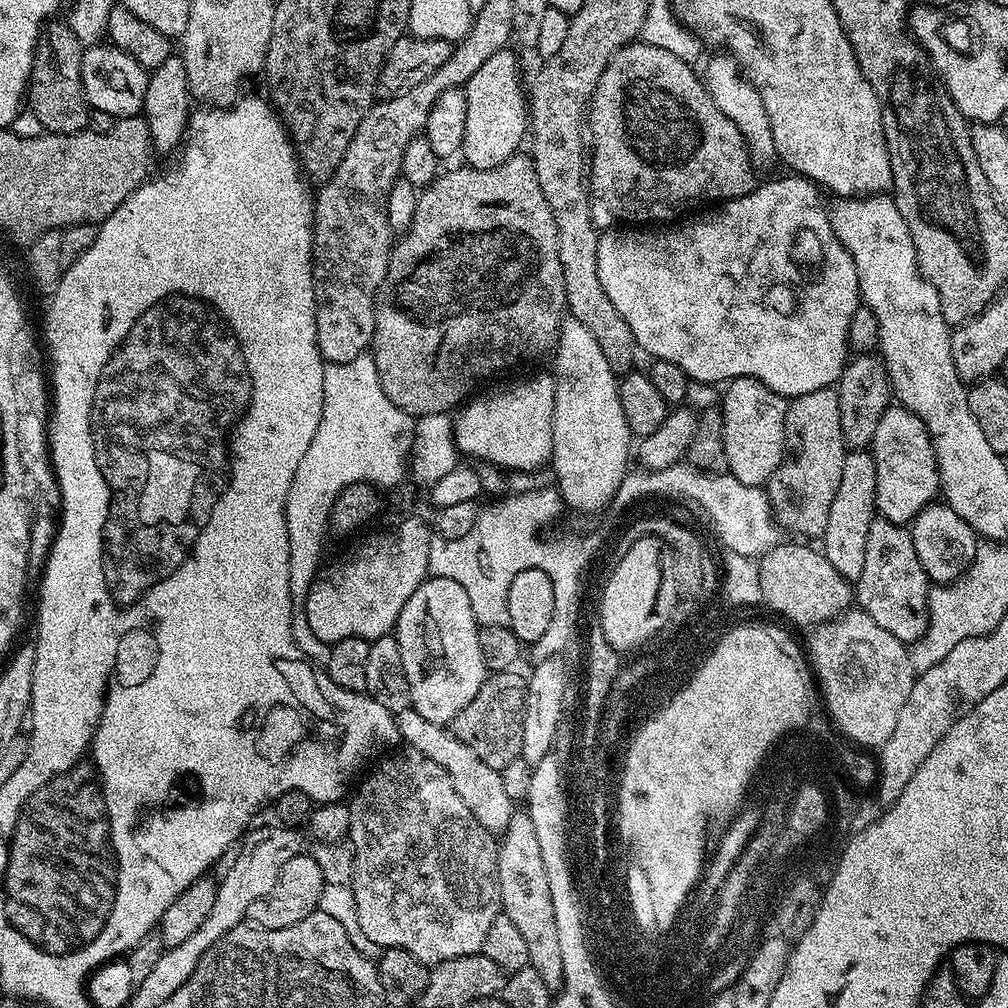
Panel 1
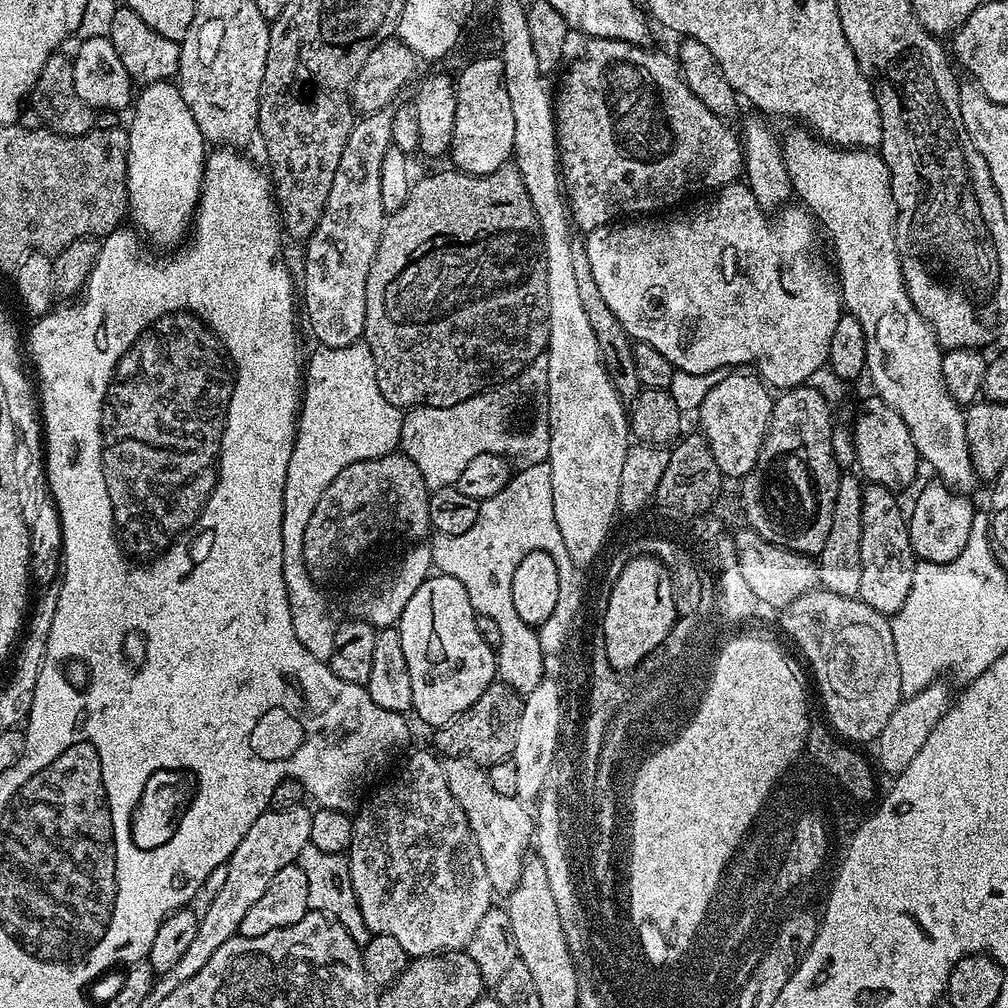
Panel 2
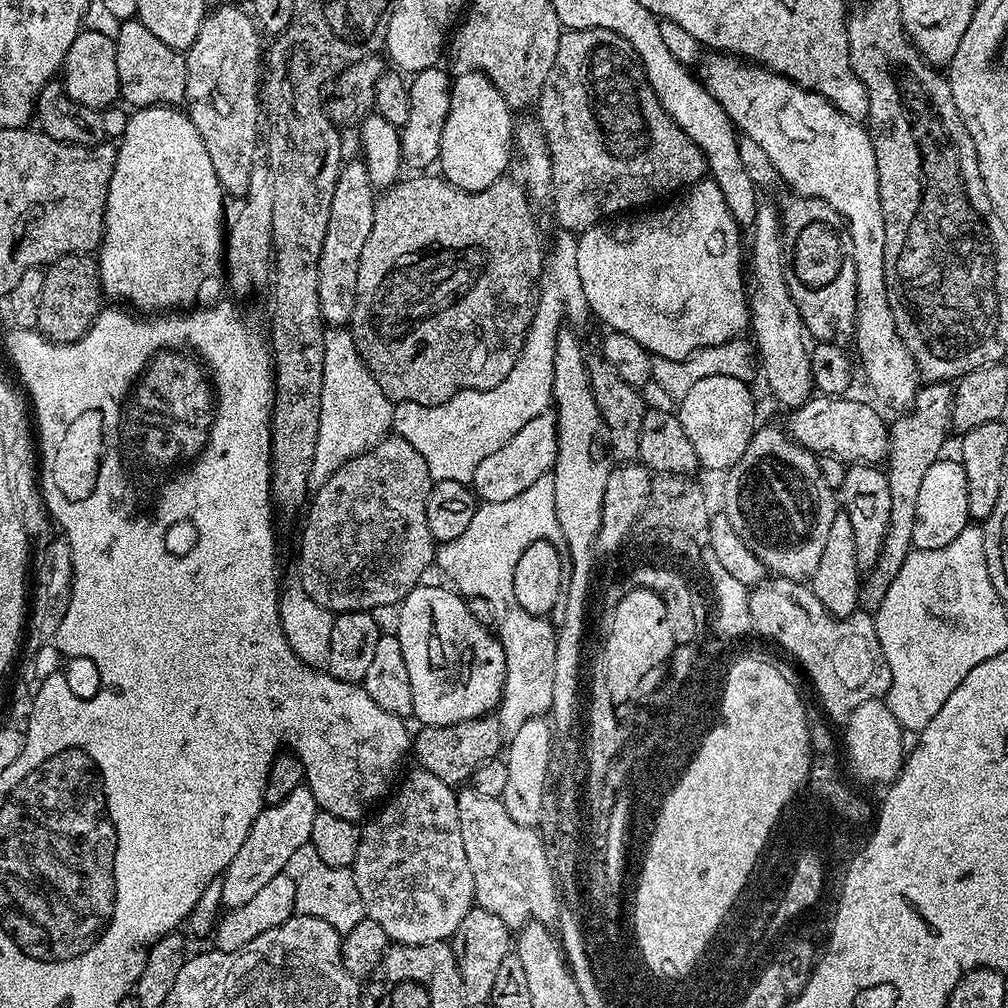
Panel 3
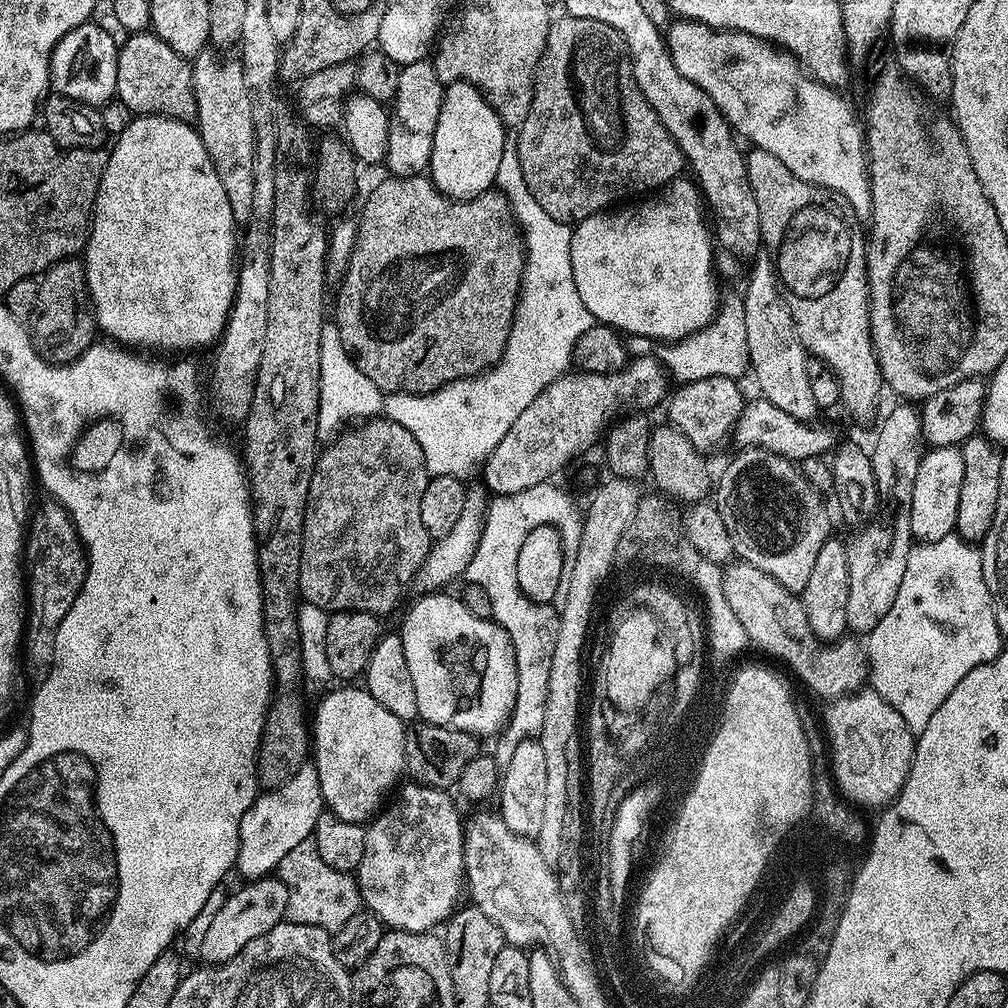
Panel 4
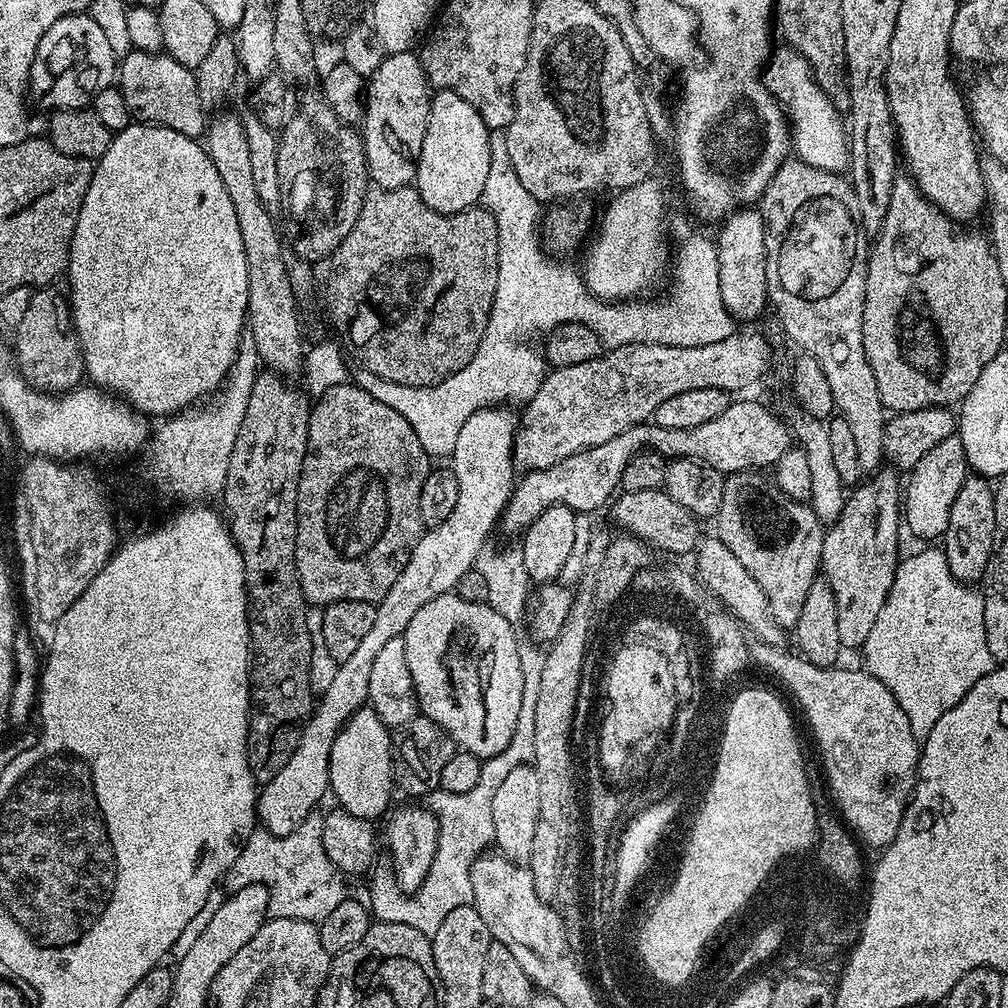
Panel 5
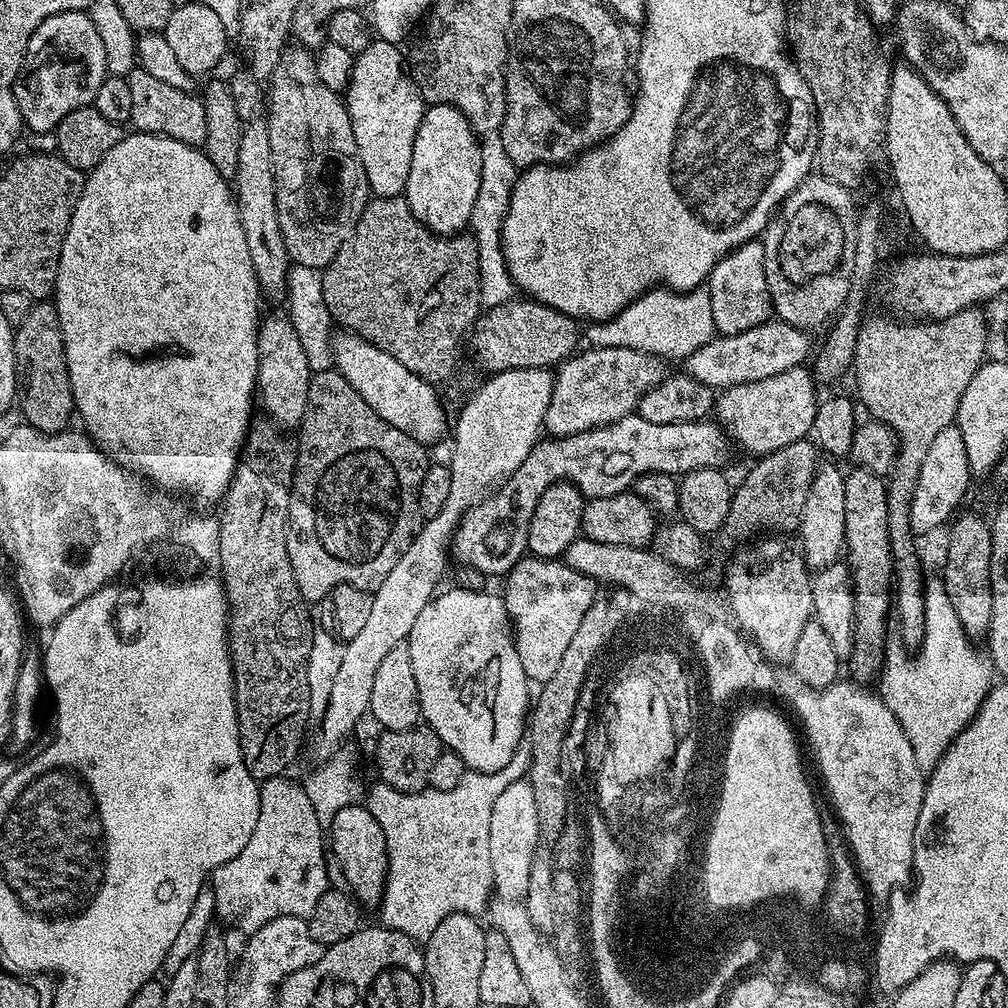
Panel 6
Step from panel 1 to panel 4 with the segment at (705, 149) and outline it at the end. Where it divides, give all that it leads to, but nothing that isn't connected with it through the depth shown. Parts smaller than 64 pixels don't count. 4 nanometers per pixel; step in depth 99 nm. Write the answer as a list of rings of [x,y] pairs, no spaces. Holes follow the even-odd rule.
[[[560,14],[560,17],[557,15],[553,19],[548,27],[544,53],[538,62],[532,82],[530,114],[526,114],[526,122],[515,133],[515,138],[518,142],[518,159],[522,161],[522,175],[526,178],[526,186],[530,186],[530,194],[538,198],[542,210],[546,210],[550,218],[558,218],[558,222],[569,226],[575,226],[580,221],[590,218],[591,215],[613,207],[617,202],[624,202],[629,198],[659,190],[671,180],[677,179],[683,173],[680,171],[685,171],[686,168],[684,155],[680,153],[680,148],[674,142],[674,138],[670,138],[666,126],[662,126],[658,114],[654,114],[650,102],[646,102],[642,90],[638,90],[638,82],[632,73],[632,60],[628,56],[628,47],[624,45],[624,39],[618,34],[618,30],[606,26],[606,22],[594,22],[590,18],[576,18]]]

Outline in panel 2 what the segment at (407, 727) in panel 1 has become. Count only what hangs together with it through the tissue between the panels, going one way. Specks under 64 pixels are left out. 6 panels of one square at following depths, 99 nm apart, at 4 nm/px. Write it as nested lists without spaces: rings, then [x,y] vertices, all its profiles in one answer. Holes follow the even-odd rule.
[[[459,758],[445,759],[443,765],[446,782],[450,786],[450,794],[454,794],[454,802],[458,802],[458,806],[462,806],[462,810],[466,814],[472,837],[482,854],[482,864],[486,866],[486,878],[490,878],[490,886],[493,893],[500,894],[501,892],[501,894],[507,894],[514,891],[524,869],[526,859],[524,851],[527,848],[529,851],[530,845],[534,840],[533,813],[529,809],[528,812],[524,809],[527,808],[525,801],[516,797],[506,797],[503,794],[498,794],[490,784],[487,771],[481,765],[471,764],[469,760],[461,760]]]

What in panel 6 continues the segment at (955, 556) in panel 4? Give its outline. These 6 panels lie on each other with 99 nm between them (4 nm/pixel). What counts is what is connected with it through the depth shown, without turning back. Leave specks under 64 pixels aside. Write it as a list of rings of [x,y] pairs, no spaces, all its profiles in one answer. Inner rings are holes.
[[[929,579],[924,589],[926,598],[926,626],[924,627],[924,640],[921,641],[916,656],[911,660],[909,649],[903,643],[889,643],[884,649],[882,667],[878,673],[880,688],[878,695],[882,702],[894,714],[894,718],[905,731],[910,747],[914,750],[914,758],[921,772],[927,774],[932,767],[940,761],[945,750],[952,745],[954,738],[978,714],[982,702],[994,687],[994,669],[992,660],[987,651],[975,648],[973,637],[966,634],[962,622],[958,622],[958,613],[950,603],[950,594],[946,594],[943,579]]]

